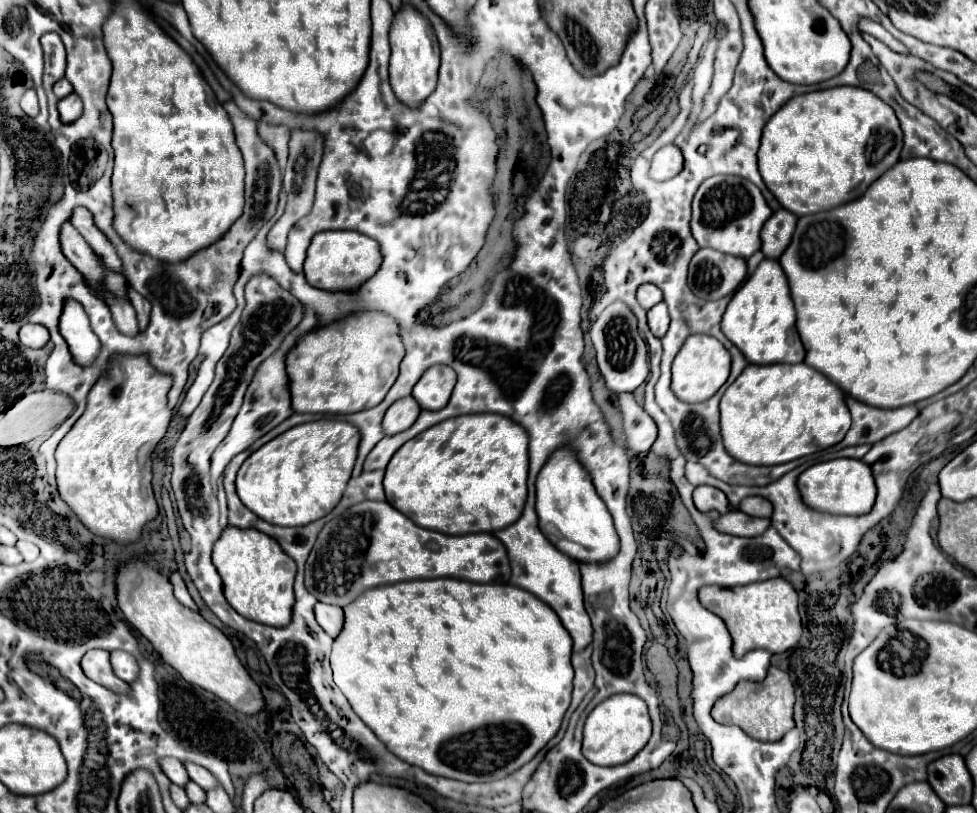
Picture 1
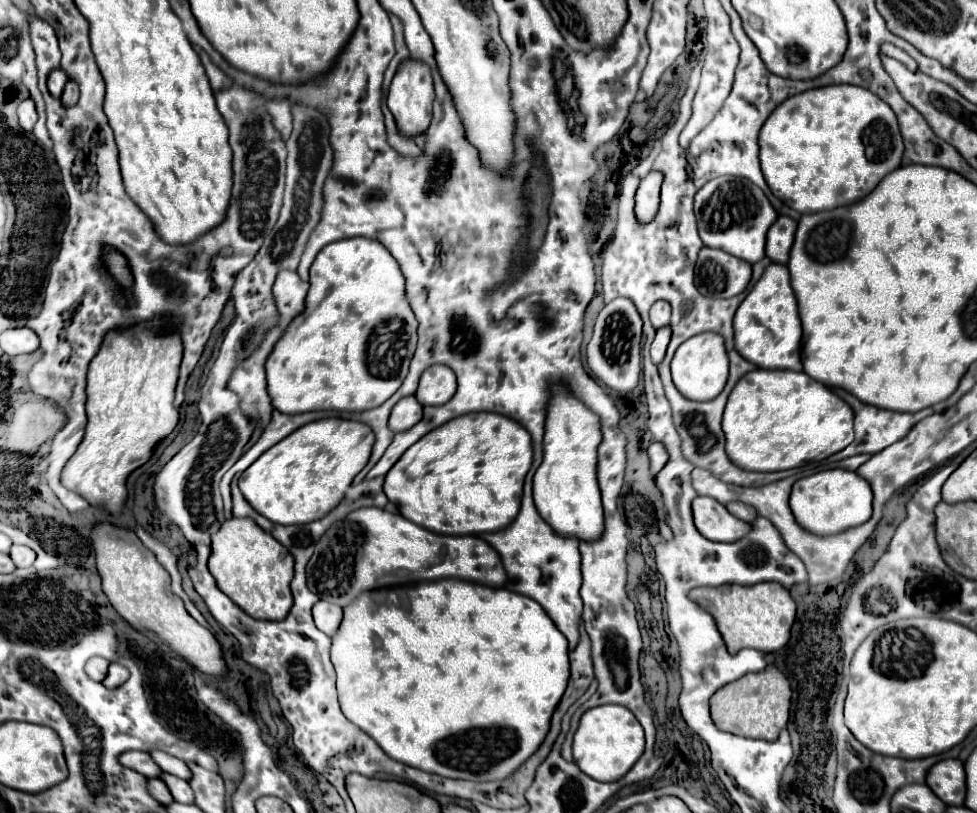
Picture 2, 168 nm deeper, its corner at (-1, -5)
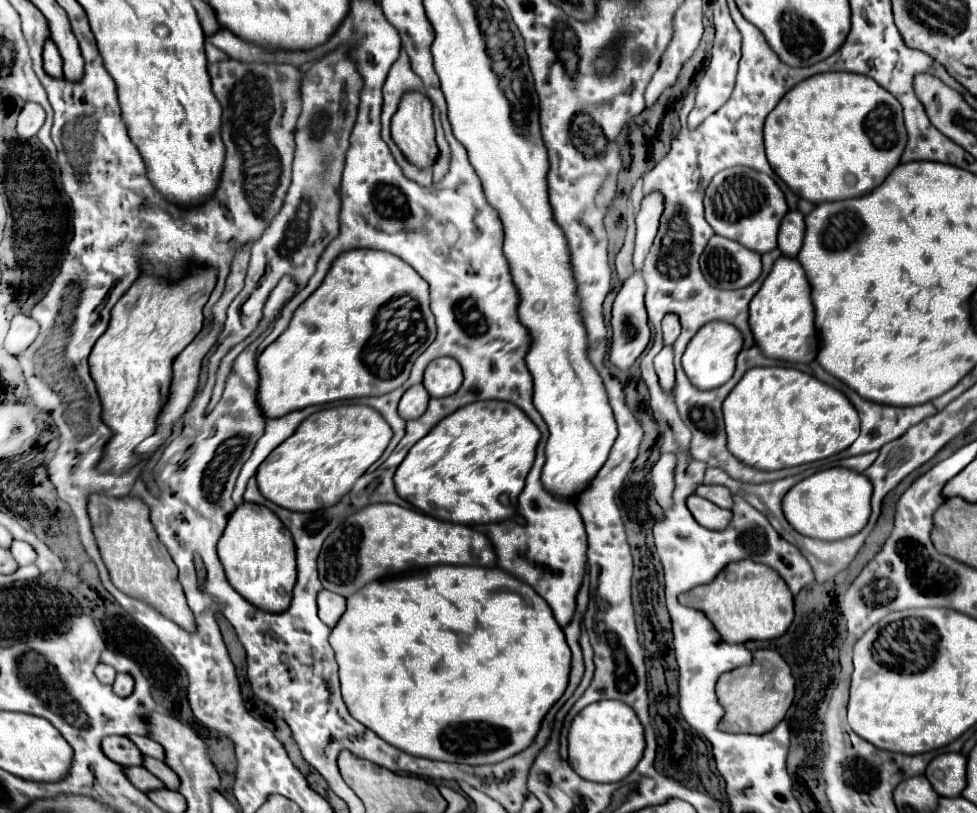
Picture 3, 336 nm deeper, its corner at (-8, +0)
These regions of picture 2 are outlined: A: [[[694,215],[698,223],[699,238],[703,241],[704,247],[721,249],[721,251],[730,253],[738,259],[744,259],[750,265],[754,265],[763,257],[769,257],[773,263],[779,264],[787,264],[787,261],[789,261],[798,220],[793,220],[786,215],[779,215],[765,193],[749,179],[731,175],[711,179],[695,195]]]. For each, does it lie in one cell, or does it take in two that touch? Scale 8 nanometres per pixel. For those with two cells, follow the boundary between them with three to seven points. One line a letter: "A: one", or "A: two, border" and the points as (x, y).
A: two, border (779, 215), (767, 229), (765, 235), (764, 252), (766, 256)

